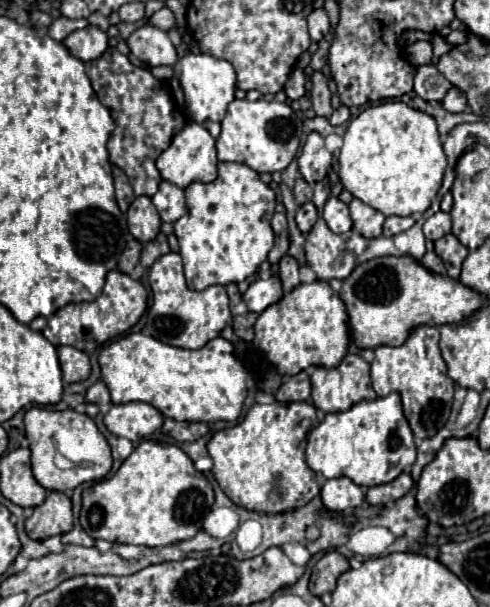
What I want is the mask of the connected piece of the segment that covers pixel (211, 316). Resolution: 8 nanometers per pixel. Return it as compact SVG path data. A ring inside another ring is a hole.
M178 253L162 255L150 267L150 287L152 287L154 303L148 311L144 333L166 345L182 347L182 349L202 349L208 341L218 337L226 325L232 323L226 287L210 285L204 291L190 289L184 281L182 257Z

